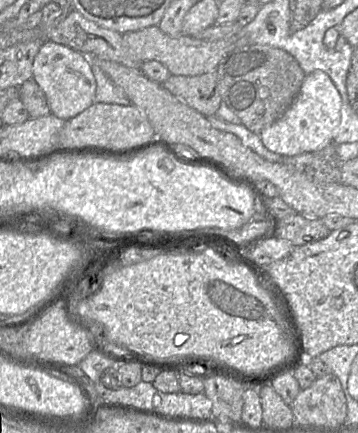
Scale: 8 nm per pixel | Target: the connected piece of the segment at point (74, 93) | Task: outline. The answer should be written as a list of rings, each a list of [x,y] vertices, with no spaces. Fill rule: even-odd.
[[[45,40],[33,62],[33,79],[44,92],[51,114],[69,120],[94,103],[96,80],[92,59],[66,45]]]

